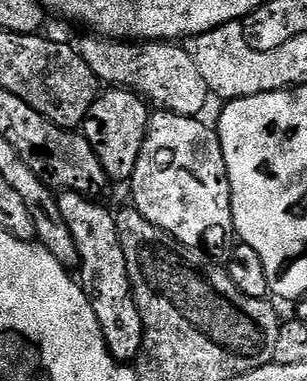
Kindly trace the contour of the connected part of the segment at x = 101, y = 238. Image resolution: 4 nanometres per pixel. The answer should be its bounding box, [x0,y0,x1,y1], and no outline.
[58,191,144,365]

